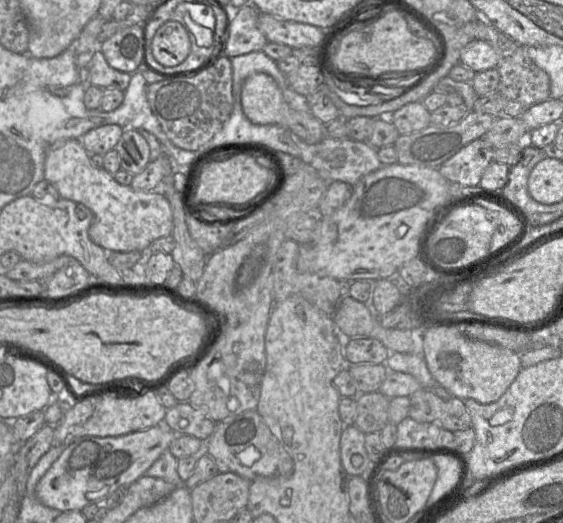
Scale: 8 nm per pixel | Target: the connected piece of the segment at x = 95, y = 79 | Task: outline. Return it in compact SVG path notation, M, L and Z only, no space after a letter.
M101 50L94 53L87 68L89 84L102 89L114 88L125 91L131 80L131 74L110 67Z

